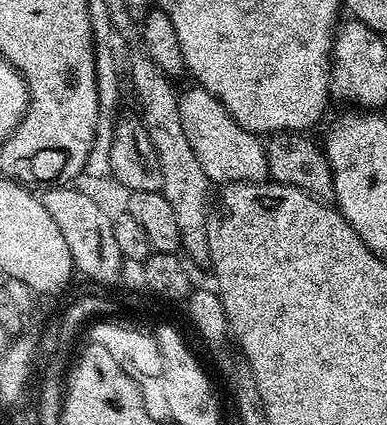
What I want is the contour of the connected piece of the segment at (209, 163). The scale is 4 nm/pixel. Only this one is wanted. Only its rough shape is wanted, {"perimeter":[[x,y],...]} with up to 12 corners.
{"perimeter":[[212,100],[184,111],[187,148],[210,183],[270,181],[266,143]]}

